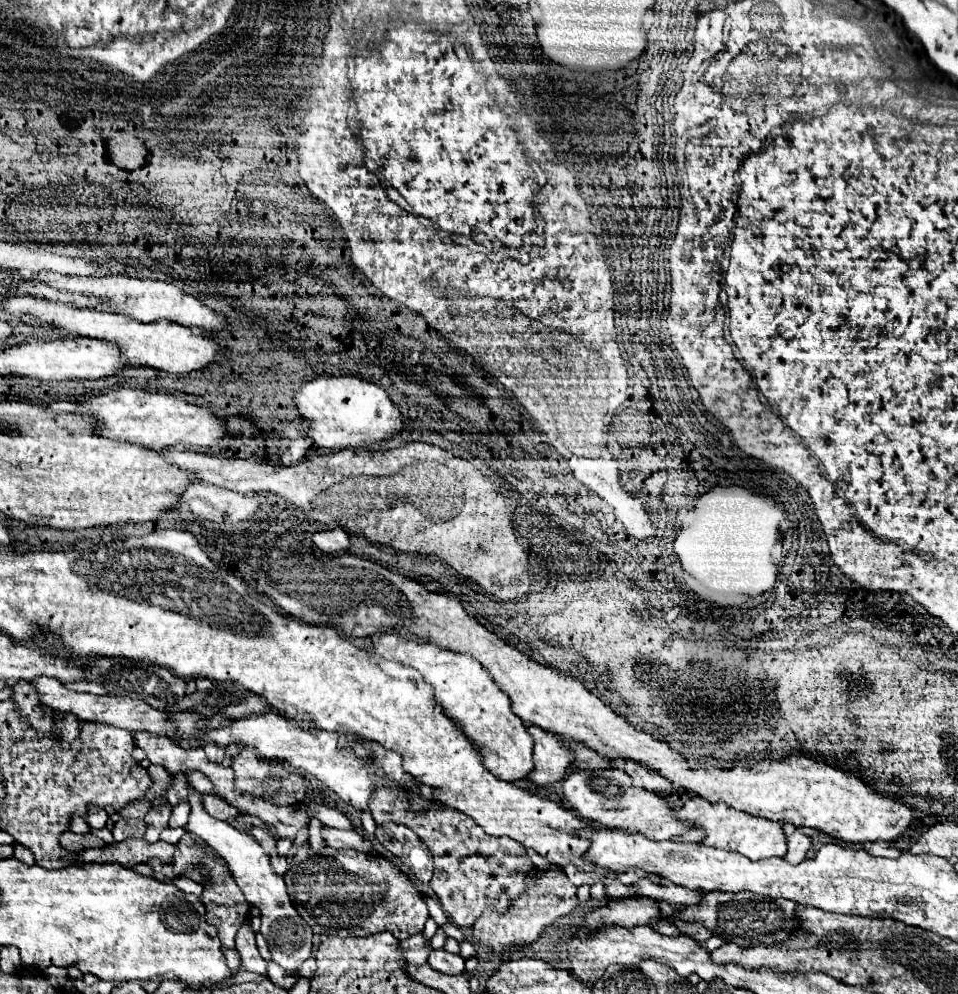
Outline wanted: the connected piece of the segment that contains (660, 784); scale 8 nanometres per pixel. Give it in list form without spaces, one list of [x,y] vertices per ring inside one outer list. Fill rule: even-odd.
[[[623,759],[623,771],[633,779],[635,787],[645,787],[645,789],[651,789],[651,791],[657,791],[657,793],[673,793],[673,787],[667,779],[663,779],[653,769],[639,765],[637,761]]]

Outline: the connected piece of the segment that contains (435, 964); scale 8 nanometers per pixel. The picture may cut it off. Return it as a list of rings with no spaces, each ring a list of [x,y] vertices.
[[[433,949],[433,953],[429,953],[429,967],[445,973],[445,975],[459,975],[465,969],[465,959],[461,955],[453,955],[447,953],[445,949]]]

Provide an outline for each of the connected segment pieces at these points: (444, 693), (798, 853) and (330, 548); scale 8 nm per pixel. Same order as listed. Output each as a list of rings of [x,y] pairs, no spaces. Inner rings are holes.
[[[383,633],[375,645],[375,653],[413,667],[423,675],[423,679],[435,689],[439,697],[437,701],[445,713],[449,713],[449,717],[461,725],[463,733],[481,753],[485,751],[485,767],[493,769],[493,775],[509,783],[529,779],[529,773],[533,771],[533,737],[525,729],[523,721],[511,711],[509,697],[497,687],[491,673],[485,671],[479,661],[469,655],[443,649],[435,643],[403,641],[397,637],[397,633]]]
[[[783,823],[783,829],[785,829],[785,835],[787,835],[787,845],[789,845],[789,851],[787,851],[785,859],[791,865],[797,865],[805,859],[809,847],[811,847],[811,839],[807,835],[803,835],[799,831],[799,827],[795,827],[793,823]]]
[[[341,527],[319,531],[311,539],[323,553],[343,553],[349,549],[349,535]]]

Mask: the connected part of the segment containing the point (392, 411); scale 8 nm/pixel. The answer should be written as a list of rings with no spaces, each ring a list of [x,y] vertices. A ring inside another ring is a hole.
[[[315,377],[305,381],[293,397],[293,405],[303,419],[311,425],[307,427],[307,437],[311,437],[319,447],[325,449],[347,449],[347,447],[371,447],[383,443],[405,431],[399,407],[389,399],[387,391],[375,383],[357,377]]]

